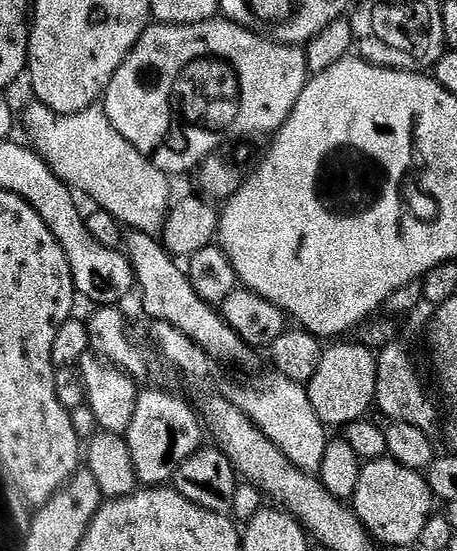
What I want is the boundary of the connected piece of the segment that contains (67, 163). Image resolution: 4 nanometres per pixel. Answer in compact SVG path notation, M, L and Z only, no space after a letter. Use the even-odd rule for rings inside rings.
M31 103L24 113L21 113L21 125L27 128L31 136L30 144L35 152L43 157L45 163L56 173L57 176L70 186L76 194L88 197L92 206L104 209L109 215L119 220L119 224L136 233L149 233L159 235L163 232L163 225L167 221L167 210L173 204L171 197L172 178L162 173L133 143L127 139L115 127L109 123L106 113L102 108L92 107L74 113L73 115L61 115L54 113L49 107L38 103Z

